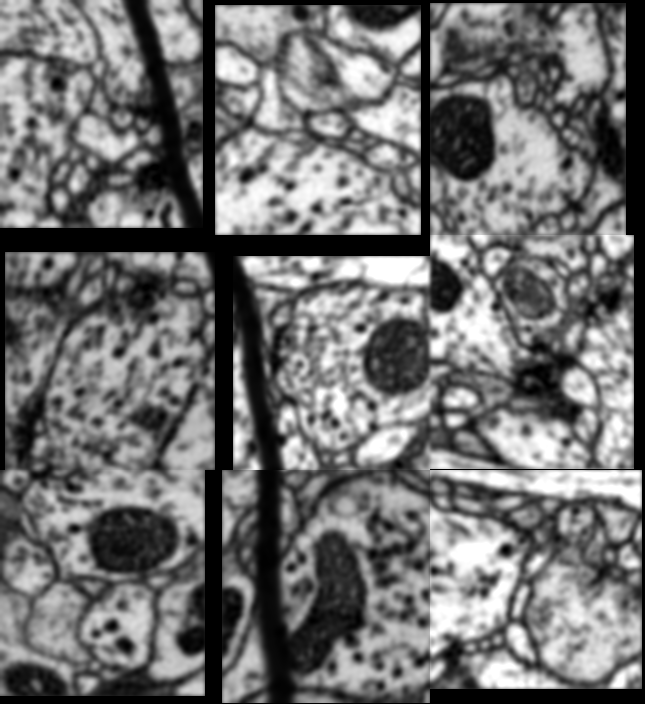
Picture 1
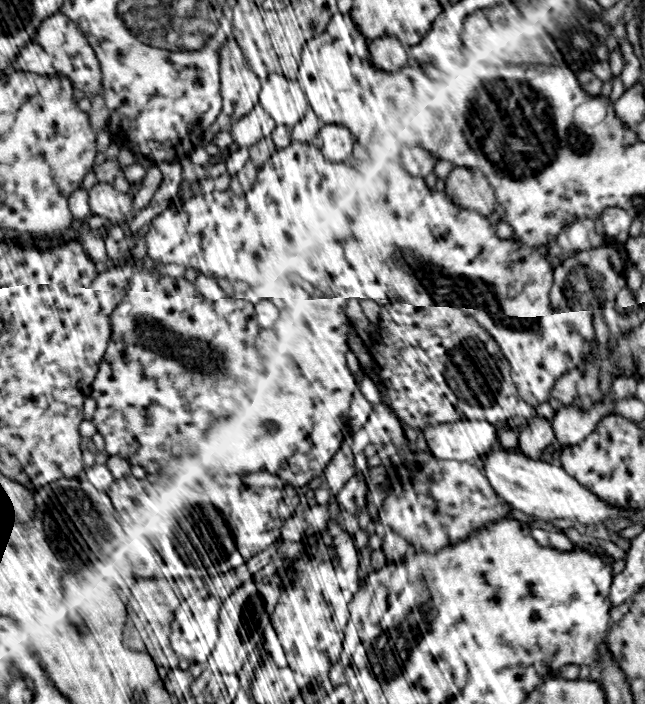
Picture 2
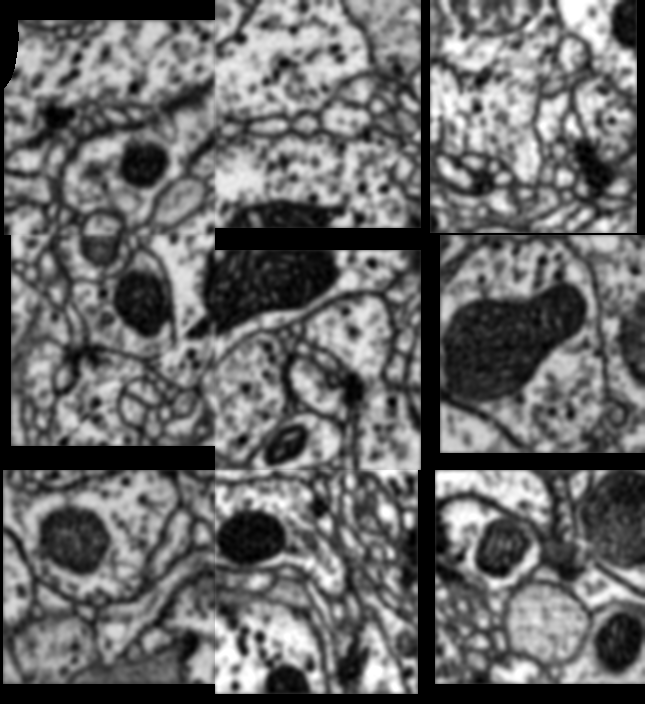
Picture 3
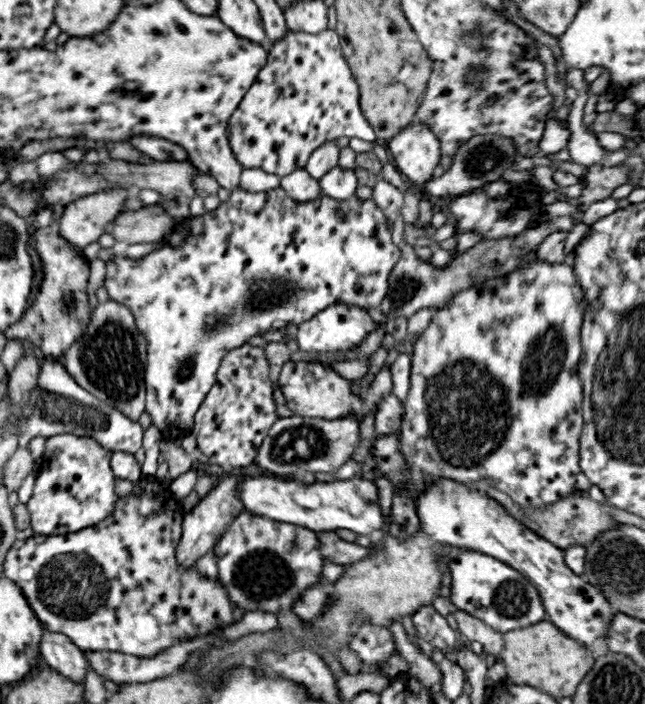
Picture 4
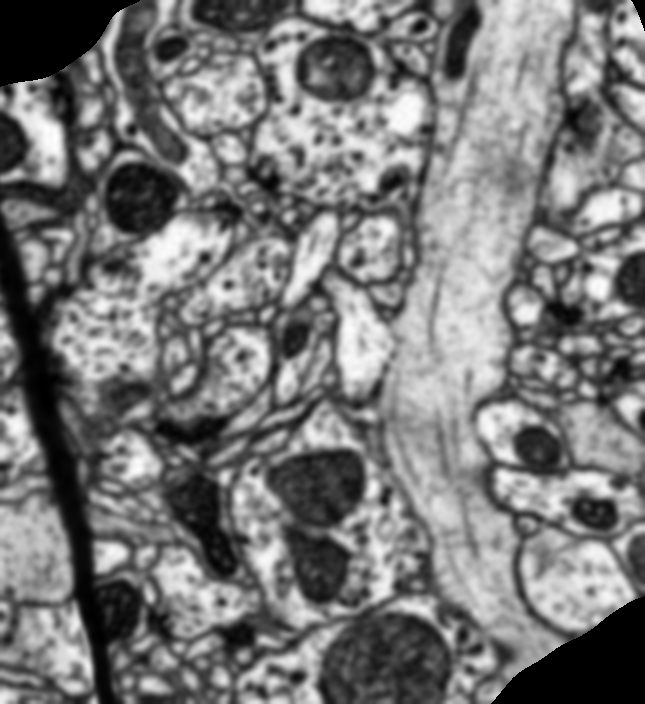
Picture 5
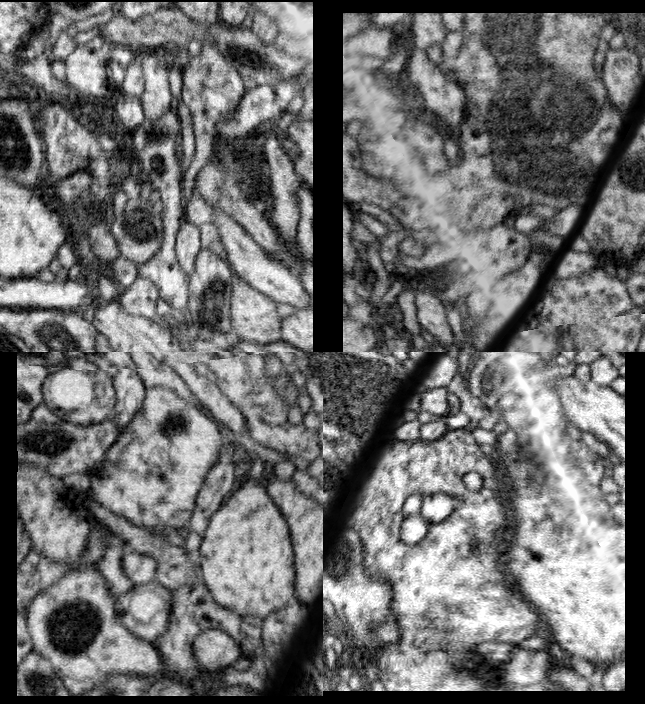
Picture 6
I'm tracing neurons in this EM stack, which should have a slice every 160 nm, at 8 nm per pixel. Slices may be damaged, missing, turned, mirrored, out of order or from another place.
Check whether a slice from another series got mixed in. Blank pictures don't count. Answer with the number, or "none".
6

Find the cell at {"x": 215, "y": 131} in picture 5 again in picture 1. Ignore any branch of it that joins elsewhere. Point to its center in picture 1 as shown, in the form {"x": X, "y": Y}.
{"x": 535, "y": 441}

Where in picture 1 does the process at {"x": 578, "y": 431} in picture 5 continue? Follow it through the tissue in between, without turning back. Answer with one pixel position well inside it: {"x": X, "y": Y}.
{"x": 53, "y": 630}

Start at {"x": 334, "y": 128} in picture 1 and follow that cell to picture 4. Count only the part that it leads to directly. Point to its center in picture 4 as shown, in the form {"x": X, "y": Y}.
{"x": 338, "y": 183}

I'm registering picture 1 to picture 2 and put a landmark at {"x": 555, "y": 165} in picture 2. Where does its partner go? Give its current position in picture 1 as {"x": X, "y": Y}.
{"x": 495, "y": 172}

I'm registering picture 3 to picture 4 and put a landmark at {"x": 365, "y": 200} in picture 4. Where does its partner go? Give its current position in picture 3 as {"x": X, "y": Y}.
{"x": 387, "y": 146}

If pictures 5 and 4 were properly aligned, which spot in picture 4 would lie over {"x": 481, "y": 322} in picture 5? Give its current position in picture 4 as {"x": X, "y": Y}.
{"x": 389, "y": 610}

